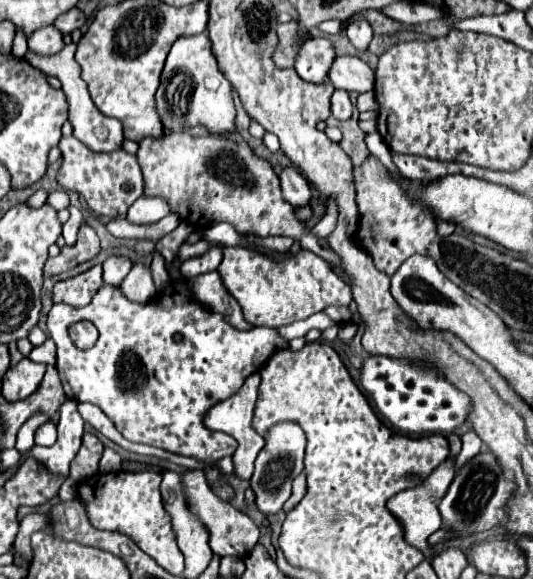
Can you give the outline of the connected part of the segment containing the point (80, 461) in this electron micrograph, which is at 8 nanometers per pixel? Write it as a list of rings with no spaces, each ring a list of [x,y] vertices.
[[[86,433],[82,439],[82,447],[70,465],[70,477],[78,483],[96,475],[102,451],[104,451],[104,445],[100,443],[100,439],[92,433]]]

